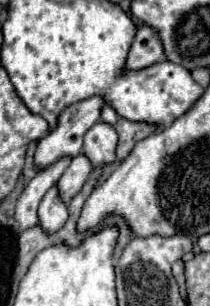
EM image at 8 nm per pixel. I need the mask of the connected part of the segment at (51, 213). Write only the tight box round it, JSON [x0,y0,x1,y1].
[38,185,68,233]

